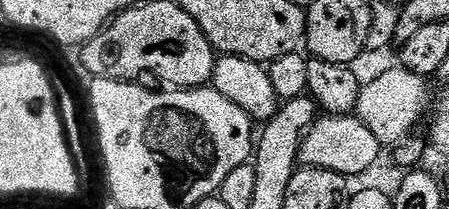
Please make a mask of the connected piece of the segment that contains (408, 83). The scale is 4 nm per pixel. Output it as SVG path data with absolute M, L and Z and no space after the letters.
M395 68L384 70L377 78L365 81L360 87L358 104L354 114L370 132L380 141L381 147L392 148L403 142L413 133L412 130L420 122L424 109L428 106L428 86L419 74L411 74L409 70Z

